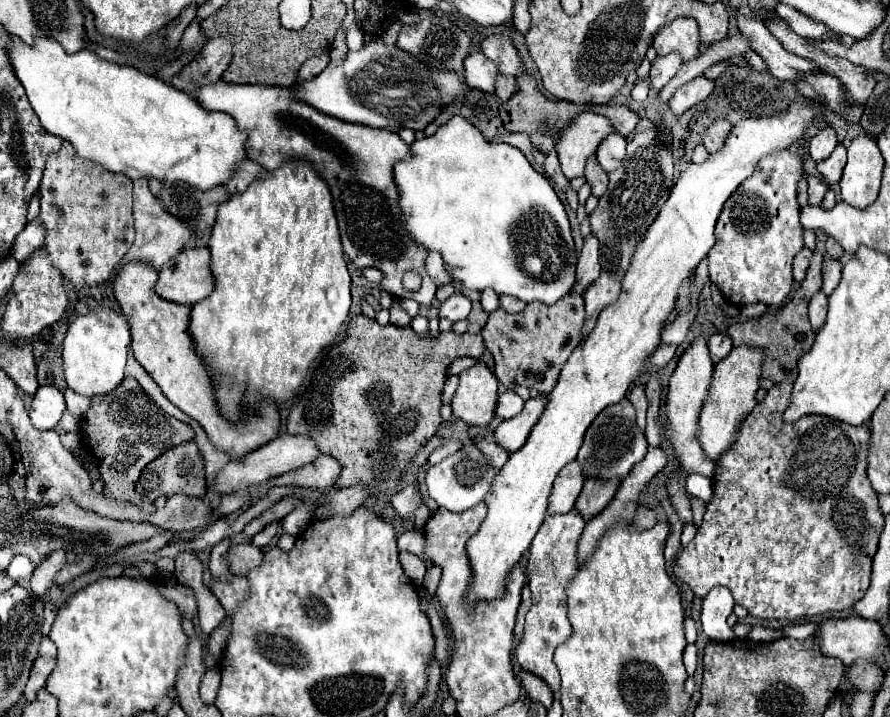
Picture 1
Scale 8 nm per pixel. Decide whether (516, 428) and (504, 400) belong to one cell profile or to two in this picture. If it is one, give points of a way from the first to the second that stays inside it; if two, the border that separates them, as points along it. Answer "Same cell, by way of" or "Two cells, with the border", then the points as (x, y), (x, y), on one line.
Two cells, with the border (503, 421), (511, 420), (513, 417), (515, 417), (515, 415), (519, 415), (519, 413), (524, 409), (526, 402)

